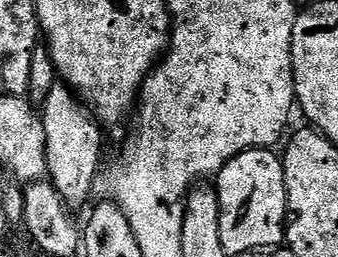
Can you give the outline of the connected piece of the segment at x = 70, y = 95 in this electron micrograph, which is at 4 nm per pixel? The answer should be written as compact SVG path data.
M56 81L49 90L49 95L42 103L41 114L45 129L46 176L57 193L61 193L68 210L79 213L90 201L91 189L99 173L99 157L103 153L103 141L98 131L100 128L96 120L81 106L76 92L62 81Z

